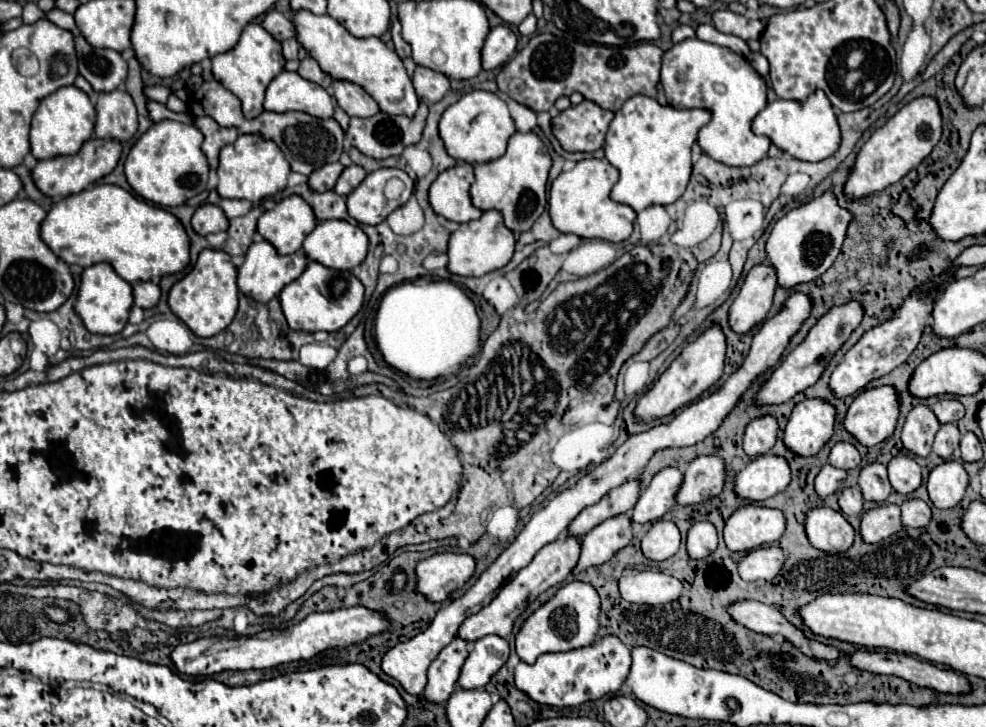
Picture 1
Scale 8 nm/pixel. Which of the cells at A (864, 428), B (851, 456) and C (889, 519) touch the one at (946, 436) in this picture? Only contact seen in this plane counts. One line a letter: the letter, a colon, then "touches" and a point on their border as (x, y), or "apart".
A: apart
B: apart
C: apart

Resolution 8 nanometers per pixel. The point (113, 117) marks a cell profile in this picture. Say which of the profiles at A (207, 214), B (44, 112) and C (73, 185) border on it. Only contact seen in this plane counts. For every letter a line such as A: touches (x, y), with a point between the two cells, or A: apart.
A: apart
B: touches (95, 118)
C: touches (107, 139)

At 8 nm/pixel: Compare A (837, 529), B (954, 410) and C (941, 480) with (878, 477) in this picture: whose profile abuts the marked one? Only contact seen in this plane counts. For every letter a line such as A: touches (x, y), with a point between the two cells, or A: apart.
A: apart
B: apart
C: apart

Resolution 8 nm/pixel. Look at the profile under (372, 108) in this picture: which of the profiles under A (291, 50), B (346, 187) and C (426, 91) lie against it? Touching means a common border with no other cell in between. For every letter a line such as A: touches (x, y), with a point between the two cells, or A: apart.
A: apart
B: apart
C: apart

